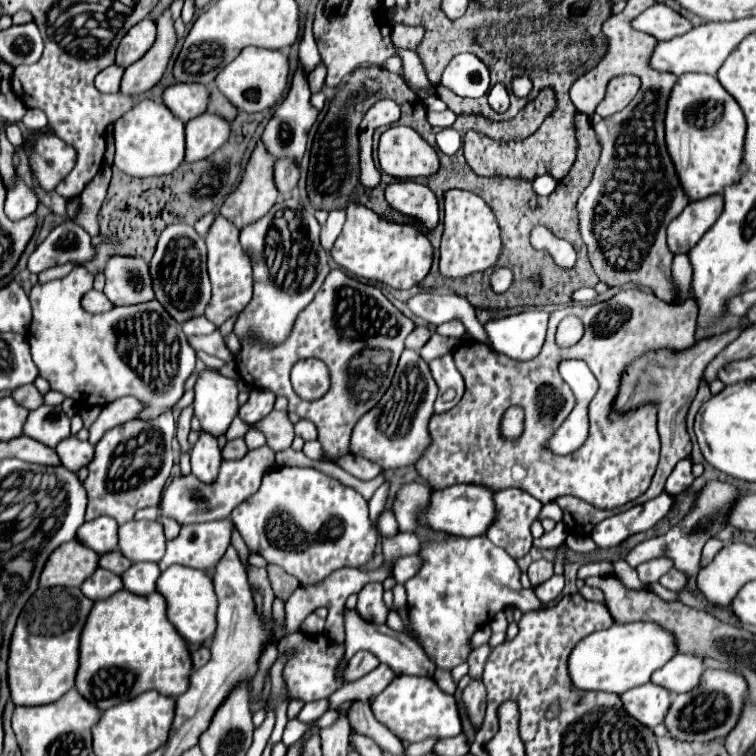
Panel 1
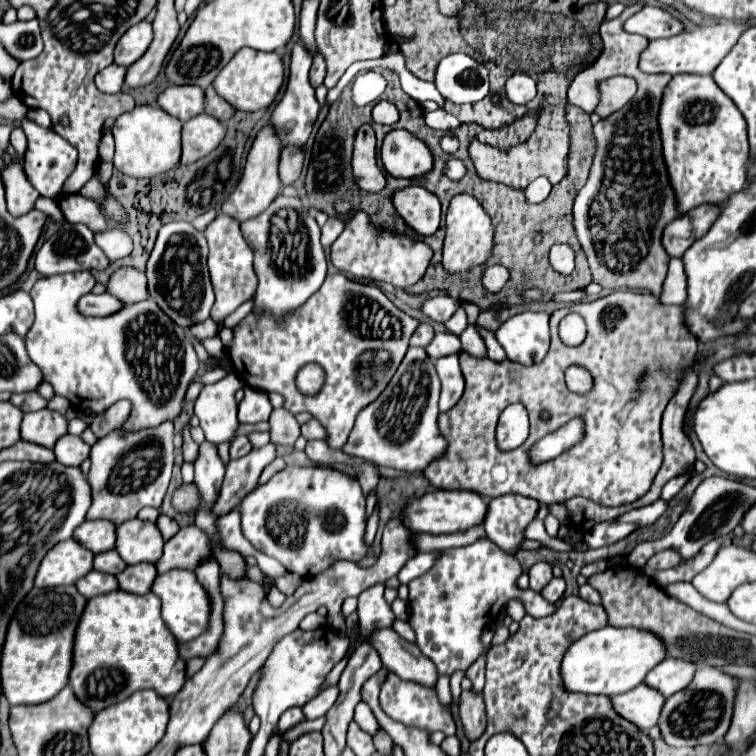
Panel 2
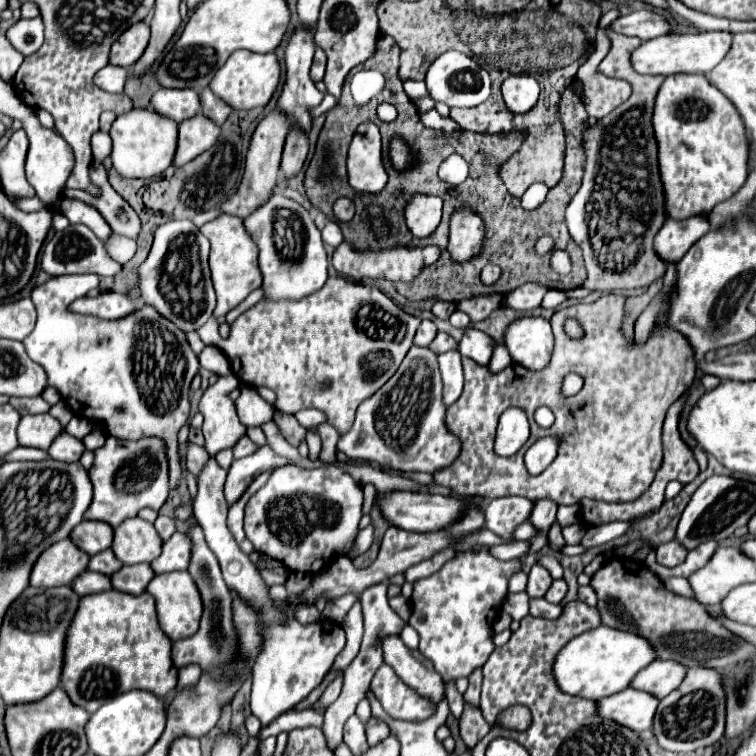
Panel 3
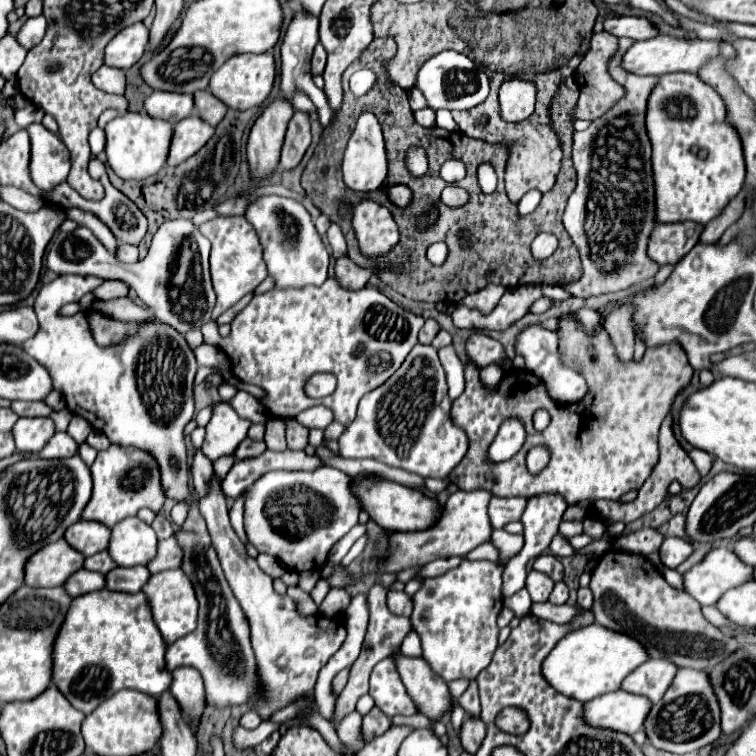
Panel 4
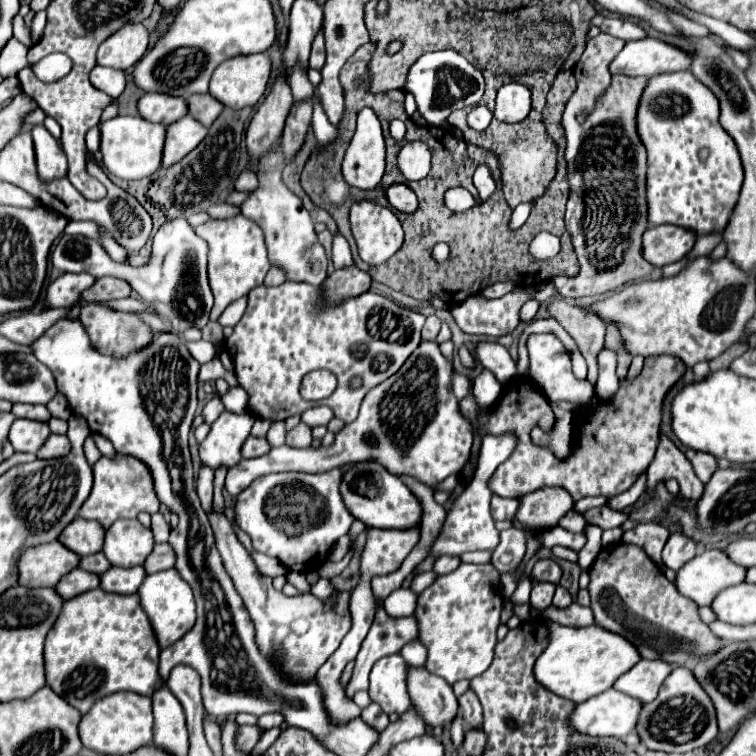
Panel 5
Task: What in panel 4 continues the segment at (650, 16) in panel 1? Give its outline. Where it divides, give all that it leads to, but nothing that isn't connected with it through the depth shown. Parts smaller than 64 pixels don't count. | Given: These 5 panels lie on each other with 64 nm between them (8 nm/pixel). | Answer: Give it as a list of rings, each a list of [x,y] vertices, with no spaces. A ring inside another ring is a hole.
[[[608,16],[604,30],[614,36],[628,36],[632,40],[648,40],[660,34],[660,30],[644,16]]]

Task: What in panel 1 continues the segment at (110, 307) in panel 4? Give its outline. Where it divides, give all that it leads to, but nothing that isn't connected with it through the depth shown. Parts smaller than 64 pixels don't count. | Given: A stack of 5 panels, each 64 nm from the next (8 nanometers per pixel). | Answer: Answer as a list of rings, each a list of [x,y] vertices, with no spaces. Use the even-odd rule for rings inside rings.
[[[90,290],[84,294],[82,298],[82,306],[88,310],[88,312],[94,312],[94,314],[100,314],[100,312],[108,312],[112,308],[112,302],[108,302],[108,298],[100,292],[100,290]]]

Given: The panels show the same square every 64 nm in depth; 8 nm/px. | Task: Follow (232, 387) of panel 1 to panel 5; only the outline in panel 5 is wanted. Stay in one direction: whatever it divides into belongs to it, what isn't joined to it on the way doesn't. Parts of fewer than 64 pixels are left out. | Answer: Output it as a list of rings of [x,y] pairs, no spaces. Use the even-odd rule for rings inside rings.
[[[224,410],[218,420],[210,426],[206,440],[200,444],[200,458],[210,468],[218,468],[226,464],[228,468],[236,466],[240,456],[240,446],[250,434],[250,428],[256,418],[238,416],[230,410]]]

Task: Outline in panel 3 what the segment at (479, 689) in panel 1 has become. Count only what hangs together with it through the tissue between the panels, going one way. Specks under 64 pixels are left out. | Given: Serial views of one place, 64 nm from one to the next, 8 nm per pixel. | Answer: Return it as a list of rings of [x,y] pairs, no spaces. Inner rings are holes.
[[[464,704],[464,712],[460,716],[460,734],[468,748],[472,748],[480,738],[488,734],[488,722],[484,720],[480,706]]]

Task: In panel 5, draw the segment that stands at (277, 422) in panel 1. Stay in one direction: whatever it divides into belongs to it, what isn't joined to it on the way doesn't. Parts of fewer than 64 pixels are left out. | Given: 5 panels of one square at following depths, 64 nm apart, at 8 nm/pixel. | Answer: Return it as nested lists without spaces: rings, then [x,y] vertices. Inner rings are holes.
[[[298,424],[294,426],[288,434],[286,434],[286,444],[292,448],[308,448],[312,444],[312,436],[310,436],[310,426],[306,424]]]

